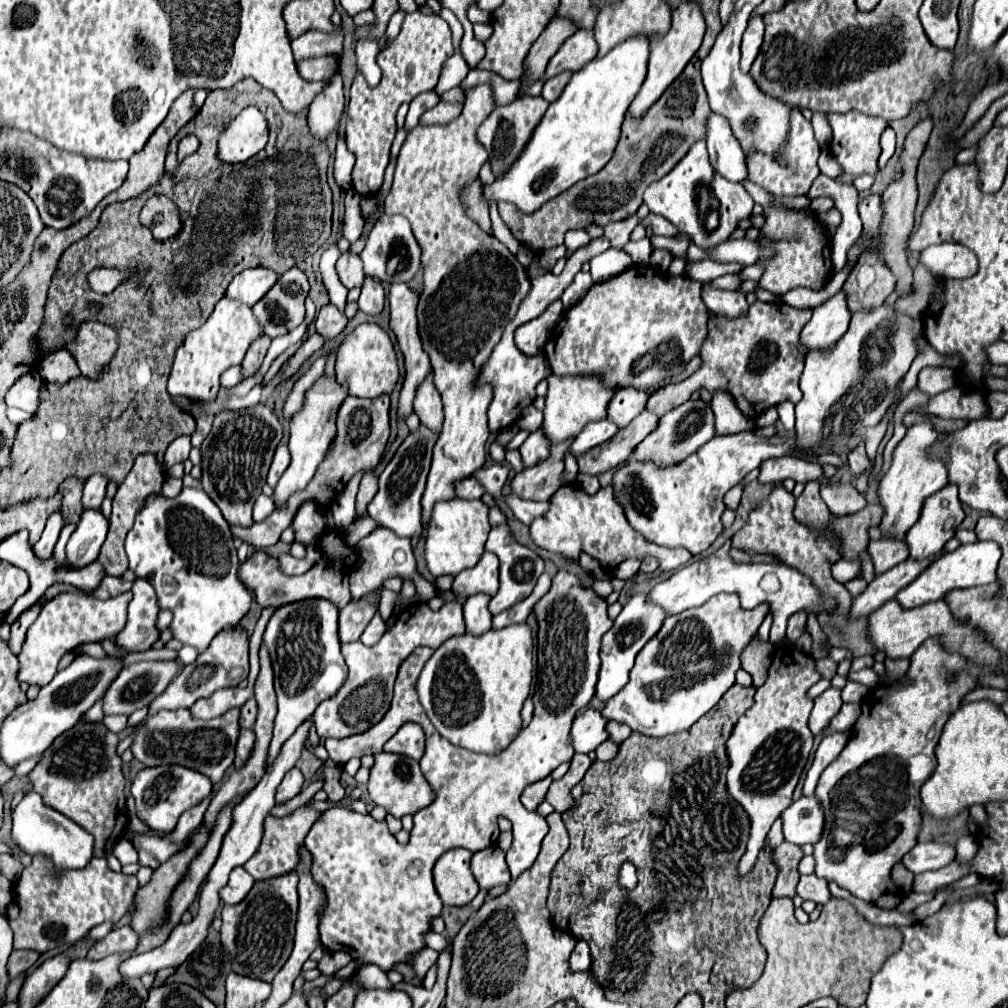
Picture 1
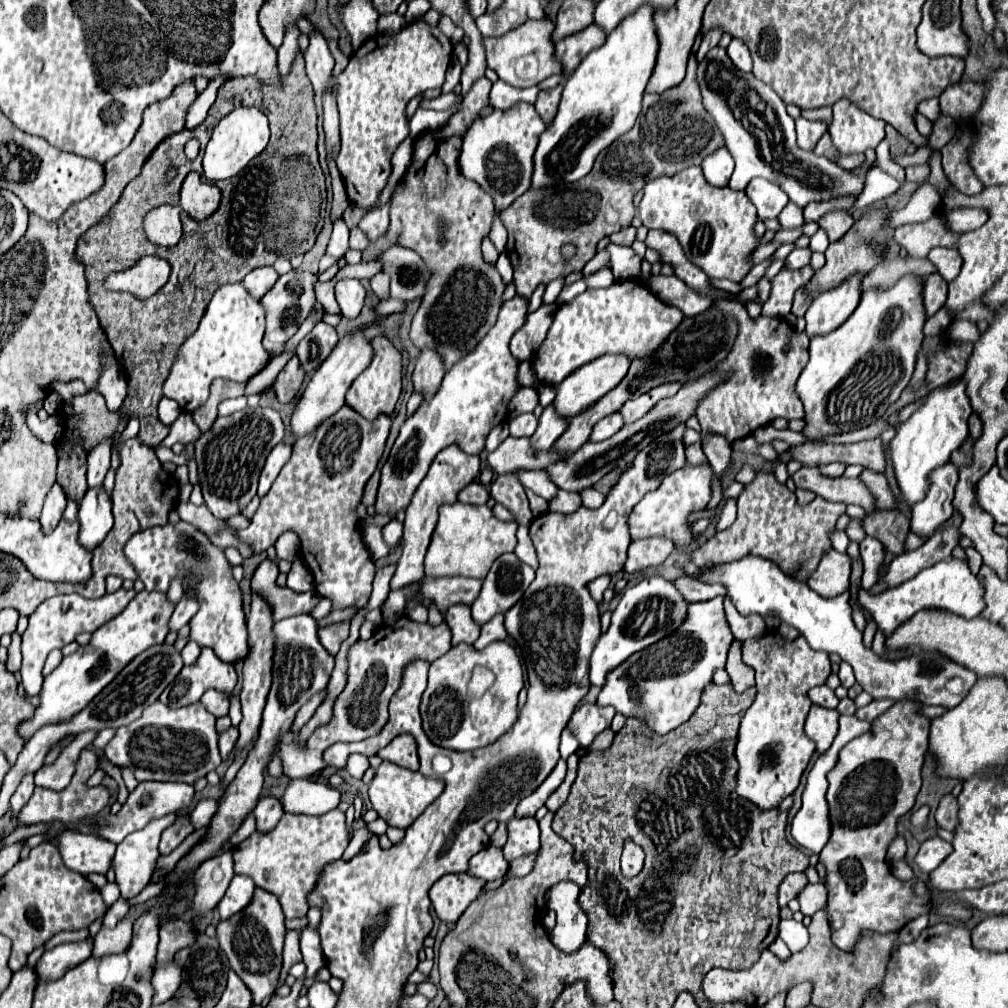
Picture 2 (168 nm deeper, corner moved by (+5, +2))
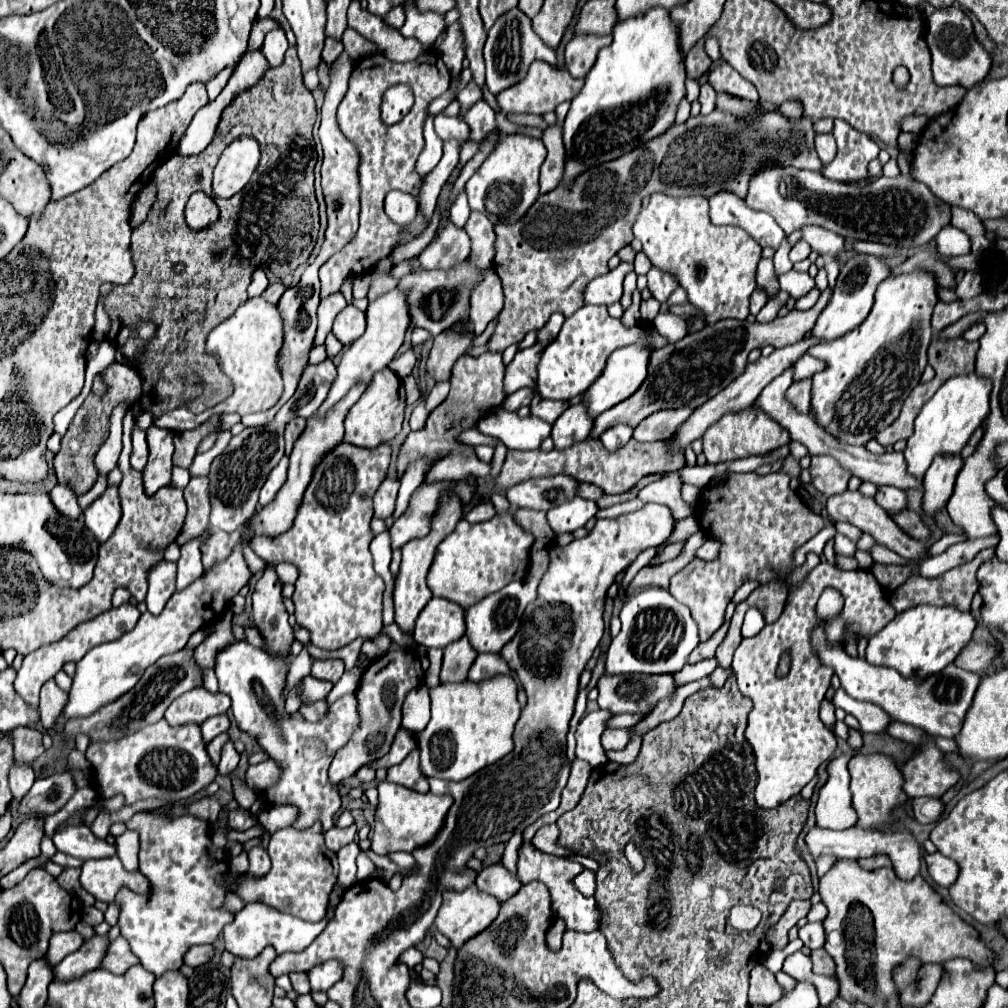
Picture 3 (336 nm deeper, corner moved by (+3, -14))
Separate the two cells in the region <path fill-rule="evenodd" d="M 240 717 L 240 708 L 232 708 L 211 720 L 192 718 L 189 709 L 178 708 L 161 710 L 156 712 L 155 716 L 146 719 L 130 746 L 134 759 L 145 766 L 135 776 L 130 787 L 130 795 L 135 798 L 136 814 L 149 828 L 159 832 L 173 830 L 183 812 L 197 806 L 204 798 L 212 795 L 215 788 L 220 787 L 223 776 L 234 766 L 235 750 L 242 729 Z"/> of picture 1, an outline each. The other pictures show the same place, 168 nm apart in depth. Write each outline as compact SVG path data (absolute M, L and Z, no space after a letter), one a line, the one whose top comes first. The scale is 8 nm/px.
M186 708L164 709L146 719L136 733L130 749L134 759L142 762L145 767L180 764L205 773L214 787L218 788L227 770L234 766L235 750L242 729L240 717L240 708L232 708L211 720L192 718L189 709Z
M175 763L145 767L139 770L134 779L130 795L135 798L136 814L149 828L159 832L173 830L183 812L197 806L215 790L205 773Z

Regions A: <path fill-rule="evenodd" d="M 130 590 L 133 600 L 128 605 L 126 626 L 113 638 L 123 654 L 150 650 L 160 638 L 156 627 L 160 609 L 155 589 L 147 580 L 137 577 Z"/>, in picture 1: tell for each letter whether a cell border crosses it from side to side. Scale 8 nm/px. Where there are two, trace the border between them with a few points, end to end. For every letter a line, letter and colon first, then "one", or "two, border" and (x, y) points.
A: one

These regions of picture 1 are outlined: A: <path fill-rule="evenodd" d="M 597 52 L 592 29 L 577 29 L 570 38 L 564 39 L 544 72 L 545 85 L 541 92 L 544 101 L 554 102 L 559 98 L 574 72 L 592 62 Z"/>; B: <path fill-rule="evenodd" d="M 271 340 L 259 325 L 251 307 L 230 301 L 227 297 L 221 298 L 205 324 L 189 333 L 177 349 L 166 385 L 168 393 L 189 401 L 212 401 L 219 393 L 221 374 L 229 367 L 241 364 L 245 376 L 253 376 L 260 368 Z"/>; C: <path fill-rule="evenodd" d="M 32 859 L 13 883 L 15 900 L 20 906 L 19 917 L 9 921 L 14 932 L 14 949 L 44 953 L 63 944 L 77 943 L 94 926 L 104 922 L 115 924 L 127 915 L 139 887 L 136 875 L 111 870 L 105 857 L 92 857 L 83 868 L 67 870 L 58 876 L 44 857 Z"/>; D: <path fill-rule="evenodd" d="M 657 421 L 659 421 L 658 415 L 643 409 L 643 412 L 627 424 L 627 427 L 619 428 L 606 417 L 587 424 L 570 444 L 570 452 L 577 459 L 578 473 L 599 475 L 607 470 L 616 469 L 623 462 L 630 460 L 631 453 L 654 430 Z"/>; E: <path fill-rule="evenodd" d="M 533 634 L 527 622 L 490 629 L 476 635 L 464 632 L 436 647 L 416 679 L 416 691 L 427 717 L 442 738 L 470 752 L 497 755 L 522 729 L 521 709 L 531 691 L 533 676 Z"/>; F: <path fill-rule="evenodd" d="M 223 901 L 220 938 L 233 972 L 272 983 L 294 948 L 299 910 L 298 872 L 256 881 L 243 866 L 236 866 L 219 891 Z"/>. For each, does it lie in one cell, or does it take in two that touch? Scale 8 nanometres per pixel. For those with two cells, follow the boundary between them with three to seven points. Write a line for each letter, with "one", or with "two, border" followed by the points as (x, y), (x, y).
A: two, border (573, 72), (566, 70), (545, 80)
B: two, border (264, 333), (260, 334), (249, 345), (241, 361), (242, 364)
C: one
D: two, border (620, 428), (606, 442), (596, 445), (576, 457)
E: one
F: two, border (255, 880), (239, 901), (234, 904), (225, 904)

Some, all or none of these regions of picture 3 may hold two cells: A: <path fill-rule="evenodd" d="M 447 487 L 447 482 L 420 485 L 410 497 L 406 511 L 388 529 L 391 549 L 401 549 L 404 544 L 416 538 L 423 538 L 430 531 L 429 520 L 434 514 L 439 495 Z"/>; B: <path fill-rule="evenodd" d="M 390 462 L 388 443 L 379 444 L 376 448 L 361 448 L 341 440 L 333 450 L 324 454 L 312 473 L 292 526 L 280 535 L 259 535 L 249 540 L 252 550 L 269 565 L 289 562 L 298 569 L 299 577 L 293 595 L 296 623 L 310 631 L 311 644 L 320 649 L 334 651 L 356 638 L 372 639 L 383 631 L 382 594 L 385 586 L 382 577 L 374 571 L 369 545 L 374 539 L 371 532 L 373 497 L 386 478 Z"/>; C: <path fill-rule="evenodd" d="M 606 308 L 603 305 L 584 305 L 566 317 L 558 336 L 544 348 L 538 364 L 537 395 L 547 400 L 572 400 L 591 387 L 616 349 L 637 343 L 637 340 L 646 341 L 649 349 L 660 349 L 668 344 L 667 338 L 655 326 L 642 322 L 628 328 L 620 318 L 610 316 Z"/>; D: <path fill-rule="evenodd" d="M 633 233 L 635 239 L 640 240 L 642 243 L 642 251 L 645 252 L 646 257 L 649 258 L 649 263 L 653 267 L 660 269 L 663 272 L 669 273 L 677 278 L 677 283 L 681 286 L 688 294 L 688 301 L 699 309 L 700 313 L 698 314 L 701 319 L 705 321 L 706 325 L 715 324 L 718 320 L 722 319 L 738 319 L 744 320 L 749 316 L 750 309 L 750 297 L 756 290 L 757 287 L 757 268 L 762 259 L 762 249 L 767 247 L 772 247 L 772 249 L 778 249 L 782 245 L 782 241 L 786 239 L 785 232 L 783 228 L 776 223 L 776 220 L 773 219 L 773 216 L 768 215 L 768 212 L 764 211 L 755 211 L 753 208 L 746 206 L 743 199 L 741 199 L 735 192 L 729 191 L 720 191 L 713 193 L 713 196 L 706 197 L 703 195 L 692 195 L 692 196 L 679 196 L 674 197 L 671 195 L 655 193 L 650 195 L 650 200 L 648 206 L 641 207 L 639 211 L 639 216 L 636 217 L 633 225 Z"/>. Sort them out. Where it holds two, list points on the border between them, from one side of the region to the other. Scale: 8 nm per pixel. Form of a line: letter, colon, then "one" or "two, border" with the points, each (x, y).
A: one
B: one
C: one
D: two, border (709, 197), (708, 214), (712, 223), (717, 225), (738, 225), (762, 248)

